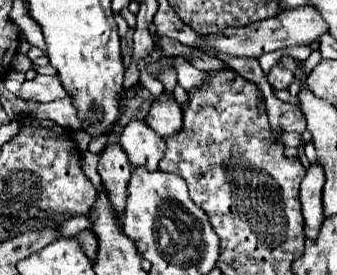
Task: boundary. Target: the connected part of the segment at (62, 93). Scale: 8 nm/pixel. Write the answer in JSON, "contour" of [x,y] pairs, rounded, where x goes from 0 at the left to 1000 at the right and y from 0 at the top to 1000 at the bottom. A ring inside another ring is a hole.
{"contour":[[[110,273],[98,295],[68,302],[56,353],[116,367],[116,375],[145,375],[163,360],[193,360],[193,353],[205,353],[205,338],[199,338],[199,324],[187,324],[175,280]]]}

